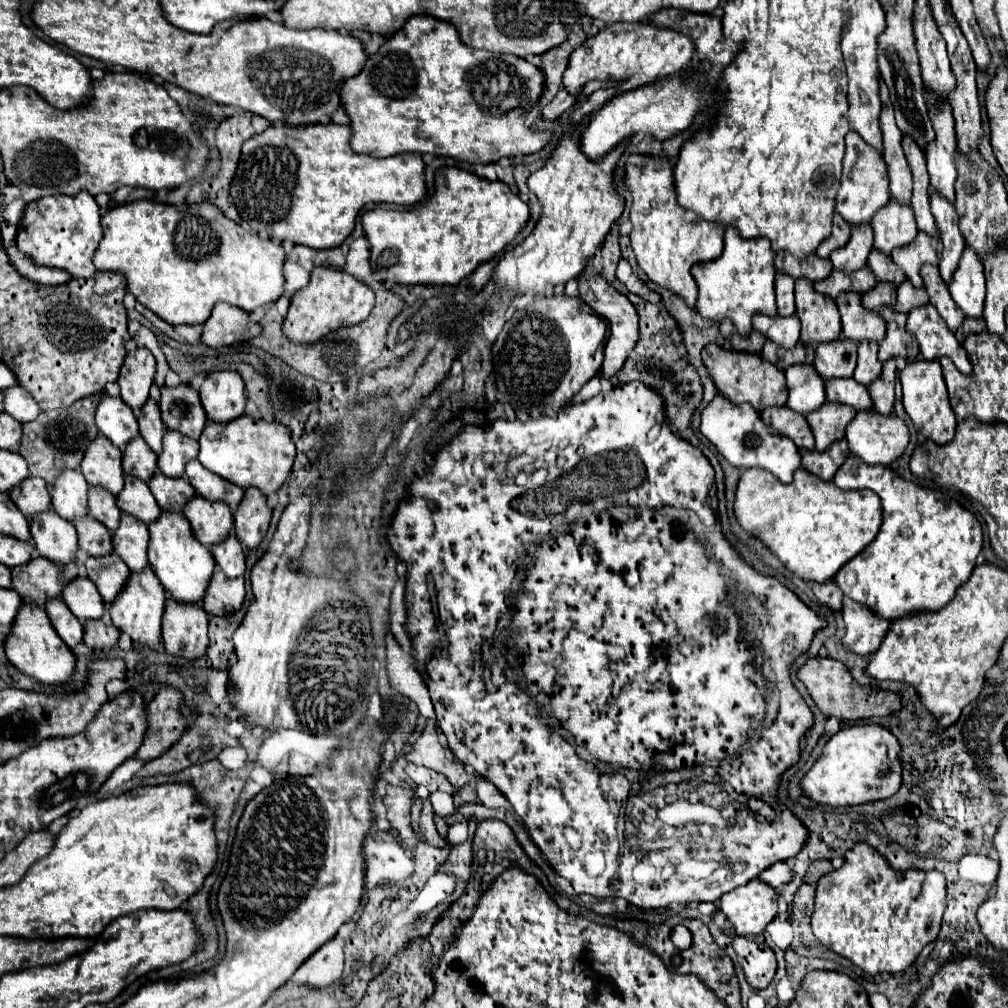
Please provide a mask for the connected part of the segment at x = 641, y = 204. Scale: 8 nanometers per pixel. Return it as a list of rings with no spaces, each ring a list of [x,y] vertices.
[[[630,154],[626,160],[626,186],[632,192],[630,242],[640,268],[658,286],[674,290],[686,300],[688,306],[694,306],[698,286],[690,274],[690,268],[694,262],[710,262],[722,254],[724,226],[702,220],[696,212],[678,206],[674,170],[666,158]]]

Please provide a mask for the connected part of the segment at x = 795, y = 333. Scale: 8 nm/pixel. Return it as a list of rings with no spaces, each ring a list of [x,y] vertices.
[[[754,314],[752,324],[766,338],[776,342],[782,348],[794,348],[800,338],[800,320],[796,314],[792,316],[766,316]]]

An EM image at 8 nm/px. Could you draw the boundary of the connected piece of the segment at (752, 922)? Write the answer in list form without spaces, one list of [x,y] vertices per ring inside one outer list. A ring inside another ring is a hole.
[[[756,878],[724,894],[720,908],[734,924],[738,936],[758,936],[778,912],[778,894],[772,886]]]

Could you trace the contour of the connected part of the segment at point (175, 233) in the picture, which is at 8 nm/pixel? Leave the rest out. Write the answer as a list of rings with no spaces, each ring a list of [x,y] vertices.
[[[136,200],[114,206],[102,216],[102,232],[104,238],[92,256],[96,270],[124,272],[128,292],[172,326],[204,324],[216,302],[228,302],[246,312],[254,312],[258,306],[276,302],[284,292],[282,266],[286,256],[282,246],[244,230],[208,202],[172,206],[154,200]]]

